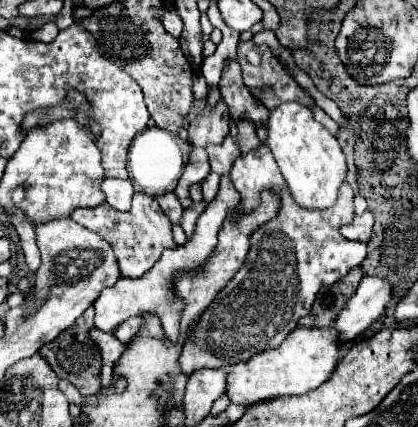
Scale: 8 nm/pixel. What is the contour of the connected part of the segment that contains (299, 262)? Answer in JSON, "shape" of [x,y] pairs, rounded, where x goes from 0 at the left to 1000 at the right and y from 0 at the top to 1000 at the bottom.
{"shape":[[[636,337],[593,356],[589,365],[574,365],[555,389],[550,422],[555,422],[560,440],[574,450],[574,464],[579,464],[574,473],[584,482],[579,492],[598,496],[608,482],[617,482],[622,478],[622,450],[636,440],[651,440],[675,459],[675,487],[656,515],[636,520],[603,548],[603,557],[598,557],[603,576],[598,576],[598,590],[589,600],[584,623],[541,665],[541,674],[512,698],[512,707],[478,740],[474,759],[459,768],[459,792],[440,806],[440,820],[431,834],[431,857],[445,876],[459,876],[464,867],[478,867],[478,862],[531,862],[531,867],[541,867],[569,848],[603,838],[617,824],[632,824],[641,815],[665,815],[675,806],[675,796],[708,768],[713,749],[742,735],[746,707],[756,703],[756,689],[766,684],[766,674],[804,665],[842,628],[861,623],[866,609],[876,604],[876,571],[871,567],[828,562],[809,543],[818,525],[833,525],[847,511],[847,478],[842,478],[847,450],[842,450],[833,426],[818,431],[813,464],[809,464],[804,482],[794,482],[785,492],[718,487],[699,468],[694,445],[689,445],[670,398],[656,379],[656,365]]]}

